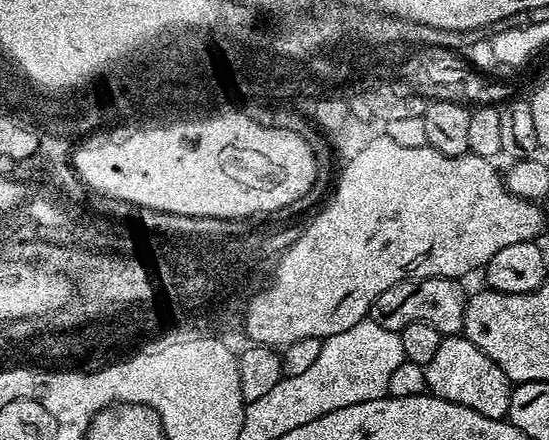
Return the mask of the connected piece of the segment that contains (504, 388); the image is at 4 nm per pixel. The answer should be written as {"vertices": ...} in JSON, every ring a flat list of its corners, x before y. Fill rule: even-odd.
{"vertices":[[466,336,443,337,433,360,429,360,425,368,425,380,428,391,441,400,473,408,473,412,481,412,481,416,507,418,513,384,505,372,501,372,501,368,497,368,497,364,493,364,493,360]]}

